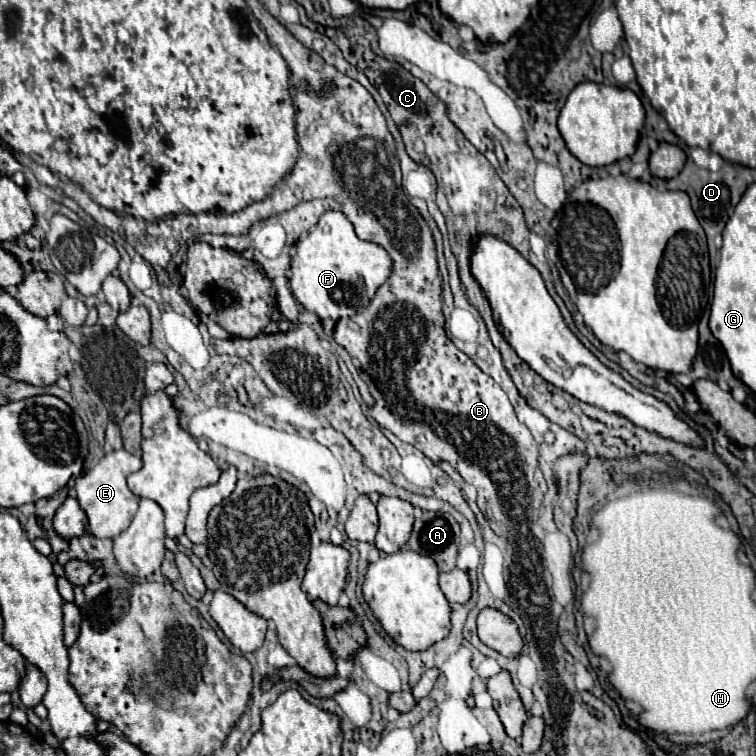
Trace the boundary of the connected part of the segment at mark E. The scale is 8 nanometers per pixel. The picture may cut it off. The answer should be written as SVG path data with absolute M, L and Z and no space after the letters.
M115 450L111 454L105 454L93 470L89 470L81 478L77 478L77 482L75 482L77 500L89 518L89 530L93 536L115 538L131 524L131 518L137 512L139 498L129 490L125 480L129 474L137 472L141 466L143 466L143 462L139 456L133 456L127 450Z

